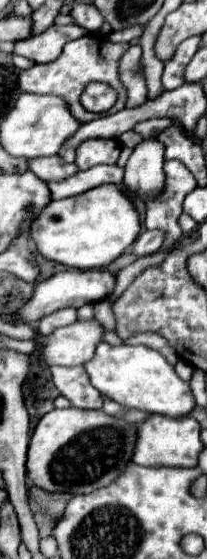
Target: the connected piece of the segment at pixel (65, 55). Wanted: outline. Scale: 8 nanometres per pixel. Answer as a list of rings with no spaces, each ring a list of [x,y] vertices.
[[[96,33],[84,35],[80,39],[74,39],[74,41],[66,43],[64,51],[60,53],[60,57],[56,61],[52,61],[52,63],[38,63],[32,69],[22,71],[18,77],[19,89],[22,92],[38,93],[38,95],[58,95],[58,97],[62,97],[66,101],[68,111],[74,115],[76,121],[88,123],[88,121],[100,117],[100,113],[84,111],[84,107],[80,105],[80,93],[86,87],[86,83],[102,81],[102,83],[112,85],[116,89],[116,93],[118,93],[118,101],[116,101],[116,105],[108,113],[122,111],[126,107],[126,87],[120,81],[118,67],[120,67],[120,57],[128,51],[128,47],[130,47],[128,43],[110,43],[106,37],[96,35]]]

